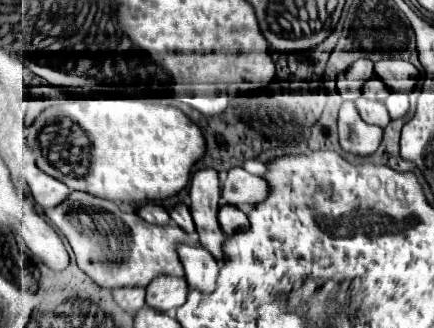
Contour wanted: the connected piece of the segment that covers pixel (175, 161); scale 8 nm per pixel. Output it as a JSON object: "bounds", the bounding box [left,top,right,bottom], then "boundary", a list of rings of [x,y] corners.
{"bounds":[73,98,205,203],"boundary":[[[115,98],[101,99],[101,101],[87,101],[83,107],[79,107],[81,115],[73,115],[73,121],[81,125],[81,129],[87,133],[91,141],[91,163],[89,173],[83,179],[85,191],[109,199],[115,203],[145,203],[145,201],[161,201],[167,197],[177,195],[191,177],[191,167],[205,155],[205,137],[201,129],[179,109],[165,107],[161,113],[157,111],[157,103],[153,109],[153,115],[143,113],[141,98]]]}

